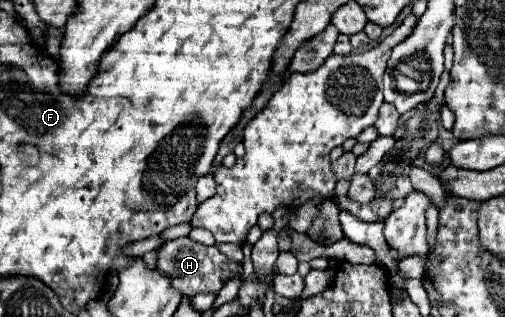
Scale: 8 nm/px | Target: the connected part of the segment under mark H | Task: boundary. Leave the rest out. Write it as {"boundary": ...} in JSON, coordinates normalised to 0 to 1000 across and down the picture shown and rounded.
{"boundary":[[[347,751],[311,782],[311,839],[323,871],[339,877],[339,902],[358,921],[358,934],[386,934],[394,921],[430,927],[442,896],[465,871],[481,871],[481,833],[453,820],[446,801],[430,789],[430,776],[402,776],[378,751]]]}

